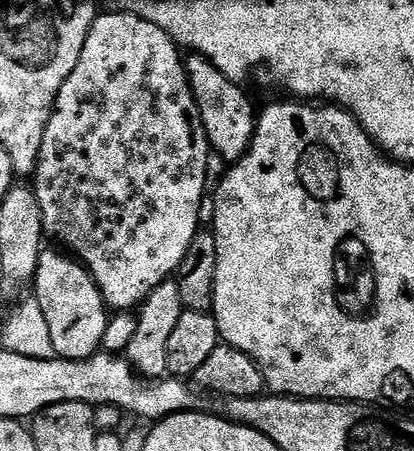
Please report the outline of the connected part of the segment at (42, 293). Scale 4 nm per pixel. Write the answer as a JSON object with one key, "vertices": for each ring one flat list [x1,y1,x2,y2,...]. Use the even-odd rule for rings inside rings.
{"vertices":[[45,251,41,254,35,296,39,307,43,307,47,331,51,331,53,353,72,361,85,361,102,348,103,331,107,331,111,313,95,279,85,270,84,265,64,252,56,252]]}

